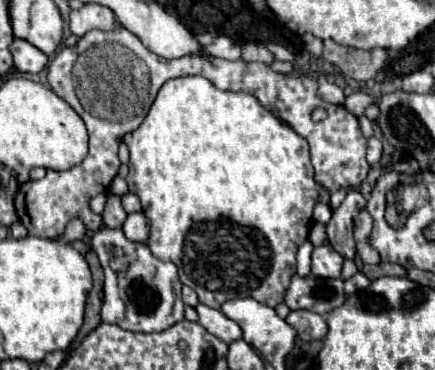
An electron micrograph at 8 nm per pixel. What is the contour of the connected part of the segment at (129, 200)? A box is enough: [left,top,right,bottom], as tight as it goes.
[122,194,142,214]

